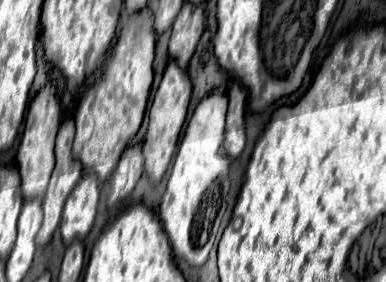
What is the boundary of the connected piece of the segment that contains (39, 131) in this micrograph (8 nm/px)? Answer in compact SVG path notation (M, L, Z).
M47 84L45 88L41 88L37 92L35 100L29 106L25 130L21 136L19 150L17 150L17 164L19 164L19 174L21 174L21 192L27 200L45 196L45 188L49 184L49 176L51 176L53 164L55 164L53 146L55 146L57 128L59 128L59 112L61 110L59 110L59 102L55 96L55 84Z

